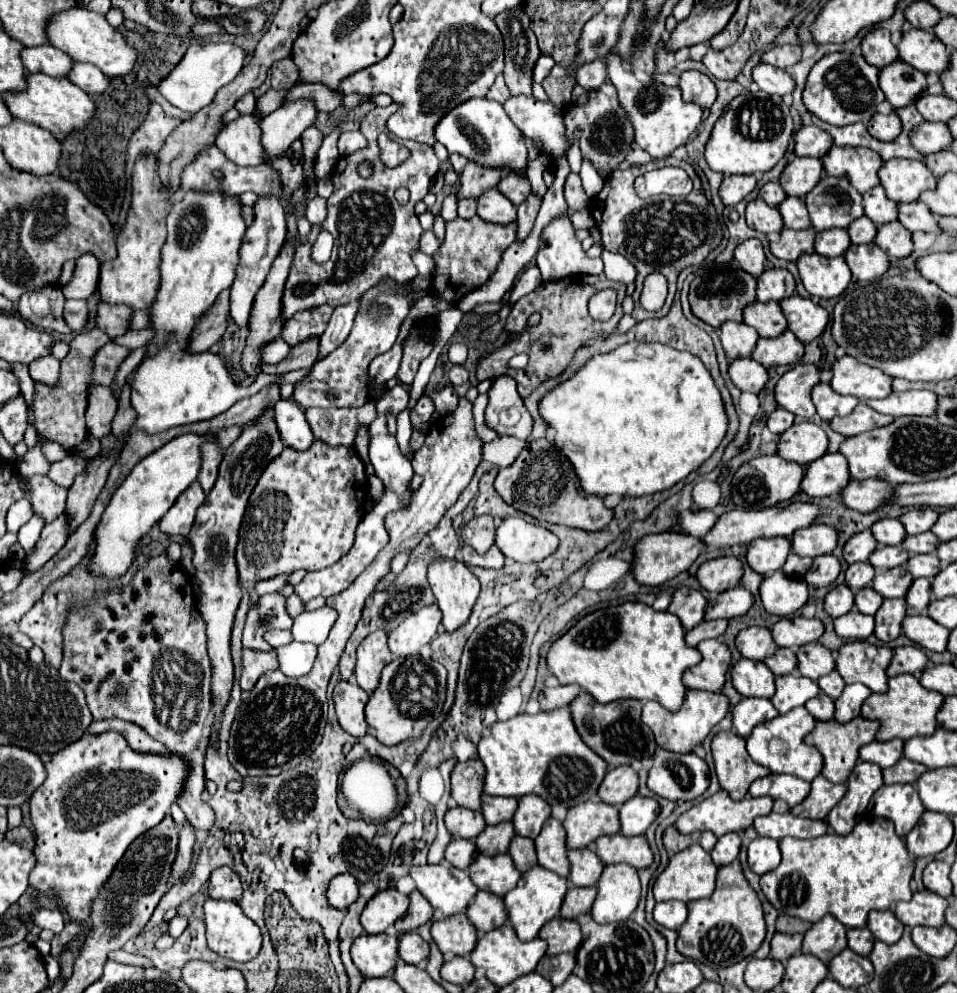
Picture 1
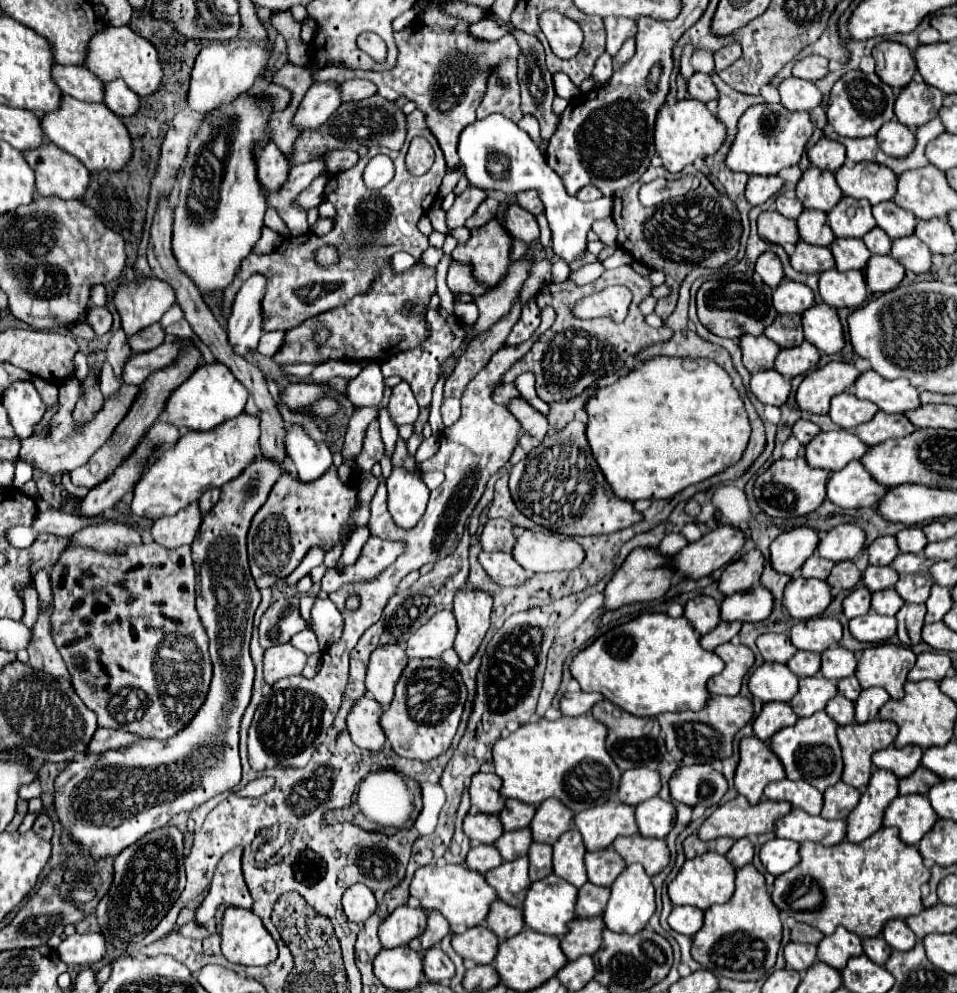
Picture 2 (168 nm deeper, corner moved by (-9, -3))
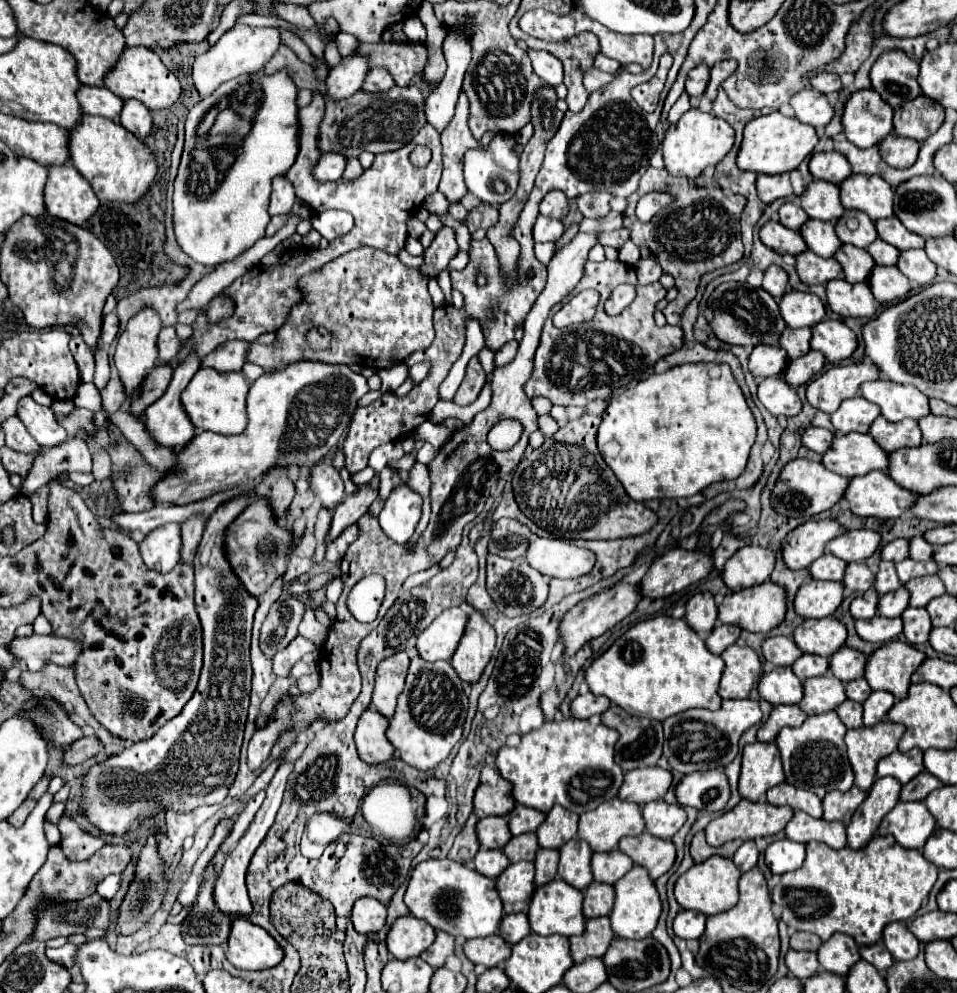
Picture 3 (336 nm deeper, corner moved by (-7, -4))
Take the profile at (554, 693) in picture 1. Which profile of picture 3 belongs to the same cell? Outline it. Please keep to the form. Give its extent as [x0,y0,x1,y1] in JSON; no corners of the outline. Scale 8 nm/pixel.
[571,694,609,718]

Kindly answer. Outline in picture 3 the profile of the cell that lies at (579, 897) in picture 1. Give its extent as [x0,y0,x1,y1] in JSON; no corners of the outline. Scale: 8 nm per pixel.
[583,882,615,918]

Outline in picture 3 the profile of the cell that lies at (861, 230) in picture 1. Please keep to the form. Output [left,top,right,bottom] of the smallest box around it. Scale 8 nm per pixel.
[867,238,899,266]

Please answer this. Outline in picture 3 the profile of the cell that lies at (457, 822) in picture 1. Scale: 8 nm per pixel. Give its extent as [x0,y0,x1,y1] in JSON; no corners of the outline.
[477,816,511,850]

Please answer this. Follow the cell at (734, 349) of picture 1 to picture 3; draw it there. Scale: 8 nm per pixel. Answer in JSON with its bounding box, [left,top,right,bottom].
[749,346,787,380]

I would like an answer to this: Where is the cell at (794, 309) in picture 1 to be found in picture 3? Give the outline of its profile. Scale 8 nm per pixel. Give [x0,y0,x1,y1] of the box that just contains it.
[811,320,857,362]

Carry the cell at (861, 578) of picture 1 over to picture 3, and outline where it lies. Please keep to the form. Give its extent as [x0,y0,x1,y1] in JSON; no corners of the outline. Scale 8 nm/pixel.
[875,560,901,596]

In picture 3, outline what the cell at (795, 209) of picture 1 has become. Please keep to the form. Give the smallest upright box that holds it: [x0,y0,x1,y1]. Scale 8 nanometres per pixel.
[801,220,841,258]

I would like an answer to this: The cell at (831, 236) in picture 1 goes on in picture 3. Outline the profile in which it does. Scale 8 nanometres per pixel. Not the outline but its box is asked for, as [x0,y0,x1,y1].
[835,244,875,284]

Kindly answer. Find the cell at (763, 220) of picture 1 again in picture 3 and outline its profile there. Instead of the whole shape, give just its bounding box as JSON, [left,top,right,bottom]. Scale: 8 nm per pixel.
[761,222,807,256]

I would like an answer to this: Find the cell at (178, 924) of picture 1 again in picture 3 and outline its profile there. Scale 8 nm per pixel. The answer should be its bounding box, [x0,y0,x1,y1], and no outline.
[215,762,295,916]

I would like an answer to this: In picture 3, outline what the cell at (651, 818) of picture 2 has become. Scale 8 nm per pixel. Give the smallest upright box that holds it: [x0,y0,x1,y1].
[643,800,687,840]

